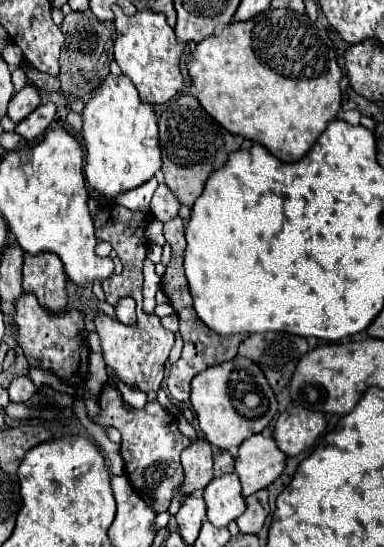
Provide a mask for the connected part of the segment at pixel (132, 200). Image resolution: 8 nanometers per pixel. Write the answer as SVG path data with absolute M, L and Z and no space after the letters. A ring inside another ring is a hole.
M152 177L148 183L144 183L142 187L136 187L132 189L130 193L122 193L118 195L116 203L130 209L132 213L142 213L142 215L150 215L150 201L152 201L152 195L154 195L154 189L160 185L160 179L158 177Z

